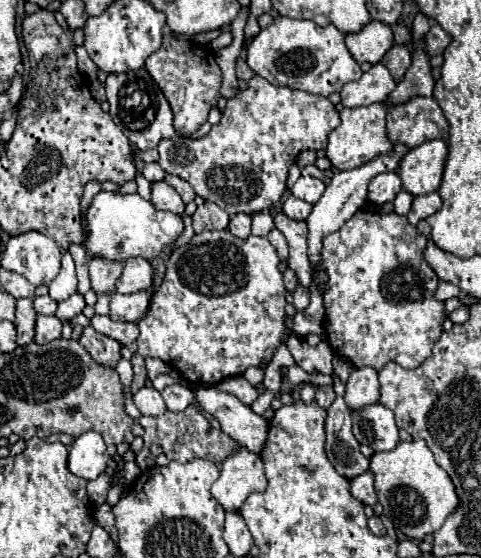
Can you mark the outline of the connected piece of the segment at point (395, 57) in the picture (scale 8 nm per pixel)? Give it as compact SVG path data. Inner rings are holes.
M394 44L390 48L390 52L386 52L386 56L380 62L384 62L388 66L392 78L396 82L400 82L404 78L404 74L408 72L408 68L410 68L410 50L406 46L396 46Z

